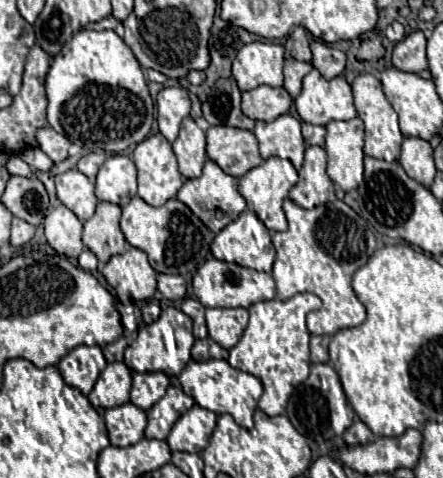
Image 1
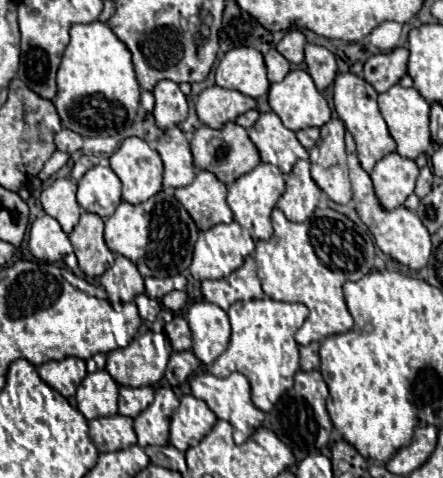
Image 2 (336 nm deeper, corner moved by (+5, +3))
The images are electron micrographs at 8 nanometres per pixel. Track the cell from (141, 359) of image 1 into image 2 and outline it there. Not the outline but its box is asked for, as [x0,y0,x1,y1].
[106,330,172,386]

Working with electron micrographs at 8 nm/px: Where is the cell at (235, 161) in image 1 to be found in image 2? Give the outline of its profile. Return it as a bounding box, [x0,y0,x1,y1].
[190,122,260,186]

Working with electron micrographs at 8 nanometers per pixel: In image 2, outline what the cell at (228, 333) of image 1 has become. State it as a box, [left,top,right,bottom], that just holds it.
[186,302,230,366]

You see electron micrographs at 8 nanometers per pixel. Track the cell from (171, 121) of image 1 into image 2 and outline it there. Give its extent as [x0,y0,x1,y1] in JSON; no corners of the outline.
[152,80,188,130]

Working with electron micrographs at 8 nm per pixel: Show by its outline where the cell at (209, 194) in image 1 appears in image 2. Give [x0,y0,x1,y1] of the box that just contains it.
[176,170,234,230]

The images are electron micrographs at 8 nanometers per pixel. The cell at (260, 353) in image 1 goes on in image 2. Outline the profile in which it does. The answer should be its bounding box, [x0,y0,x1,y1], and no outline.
[210,298,308,412]

